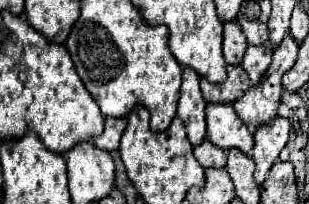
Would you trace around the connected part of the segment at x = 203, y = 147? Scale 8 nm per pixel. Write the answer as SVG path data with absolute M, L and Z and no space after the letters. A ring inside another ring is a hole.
M204 139L198 147L194 147L194 157L202 167L224 167L226 165L226 151Z

